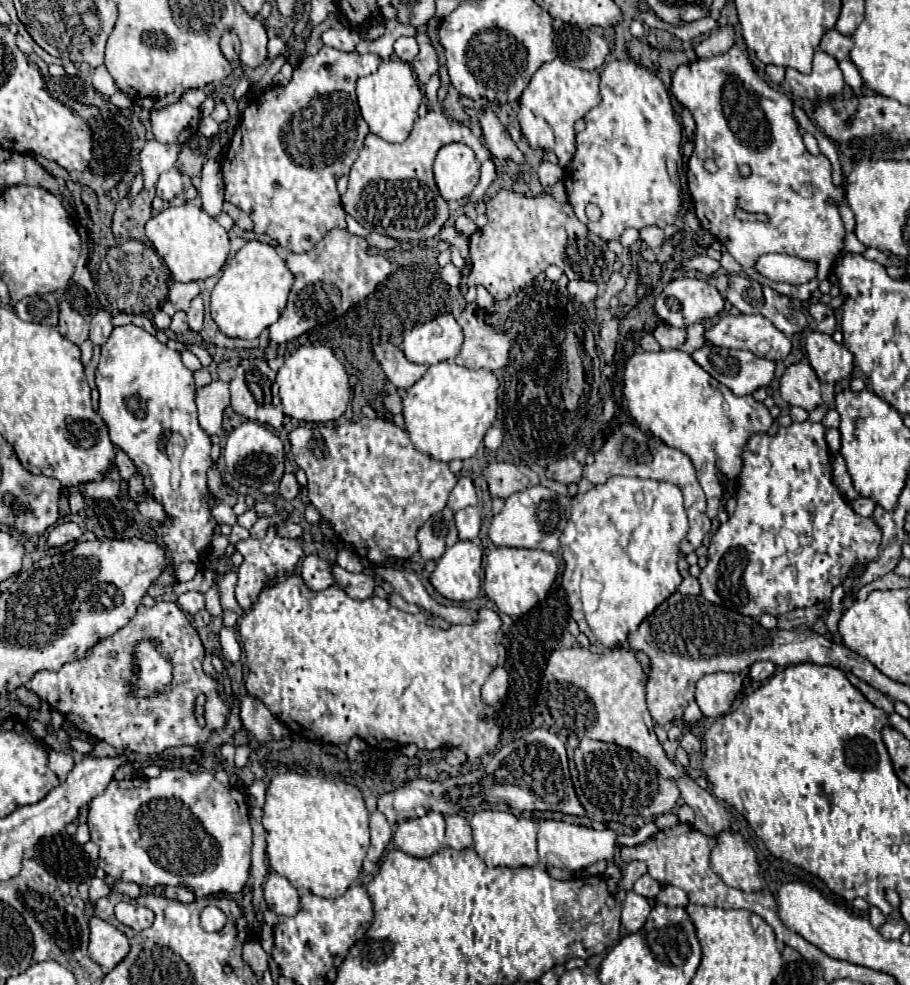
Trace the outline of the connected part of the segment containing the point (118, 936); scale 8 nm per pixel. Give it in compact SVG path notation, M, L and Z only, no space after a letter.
M97 917L89 919L89 957L103 969L113 969L129 953L127 937Z

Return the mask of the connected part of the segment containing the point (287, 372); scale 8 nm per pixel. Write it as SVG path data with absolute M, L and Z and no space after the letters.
M303 345L287 357L283 367L277 371L279 397L285 409L285 415L307 421L307 423L325 423L337 421L349 405L351 389L347 385L349 377L343 363L333 355L325 345Z

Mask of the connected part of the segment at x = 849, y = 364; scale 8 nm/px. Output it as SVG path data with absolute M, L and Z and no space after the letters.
M813 331L805 341L807 357L811 367L817 371L823 383L839 383L849 379L853 373L853 355L839 343L831 339L831 335Z

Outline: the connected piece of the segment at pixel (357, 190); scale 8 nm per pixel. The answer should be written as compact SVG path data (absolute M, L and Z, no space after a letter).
M429 111L423 119L417 119L411 135L399 145L387 143L381 137L369 133L357 161L351 167L349 187L341 197L343 209L369 231L381 225L381 219L387 213L387 231L393 227L393 237L401 241L433 239L449 219L449 205L445 205L439 189L435 189L431 167L437 151L453 141L469 145L479 161L487 159L481 139L477 139L469 127L449 119L445 113Z

